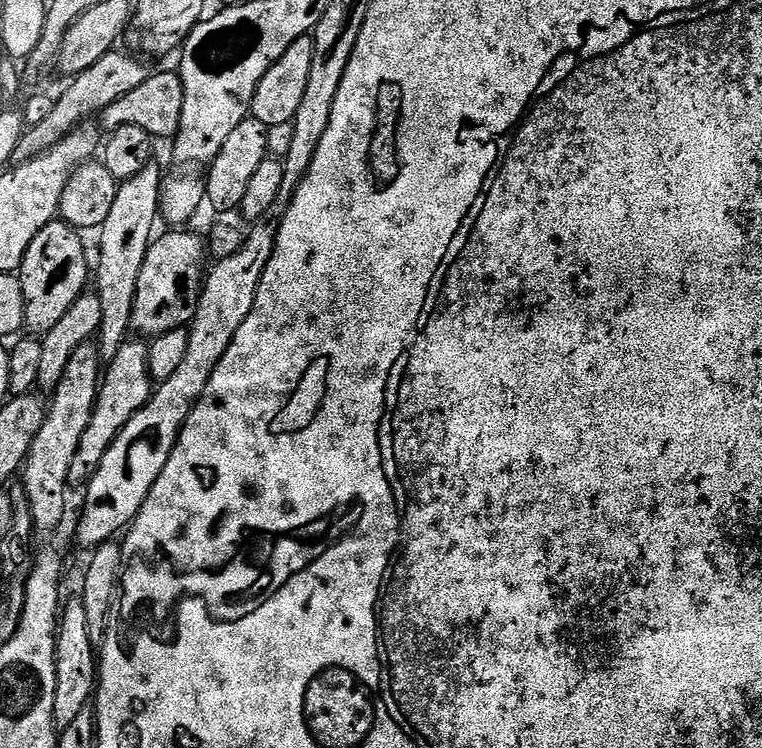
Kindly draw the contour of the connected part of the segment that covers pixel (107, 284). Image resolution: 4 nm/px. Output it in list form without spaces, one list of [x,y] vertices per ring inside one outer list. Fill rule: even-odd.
[[[153,162],[134,178],[123,181],[109,216],[98,228],[100,234],[100,265],[94,268],[94,288],[102,304],[102,322],[98,333],[98,347],[105,357],[111,358],[126,342],[132,326],[134,298],[138,290],[138,274],[142,274],[142,262],[146,262],[148,248],[157,231],[160,210],[159,163]]]

